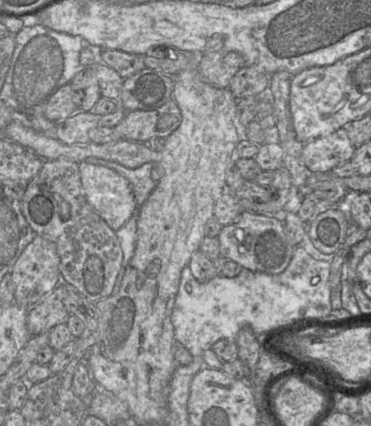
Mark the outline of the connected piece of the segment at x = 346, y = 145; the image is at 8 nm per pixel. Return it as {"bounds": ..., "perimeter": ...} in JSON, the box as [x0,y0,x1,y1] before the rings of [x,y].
{"bounds":[302,128,355,174],"perimeter":[[[341,128],[306,142],[302,148],[302,160],[311,174],[331,173],[334,168],[350,162],[355,148],[346,129]]]}

